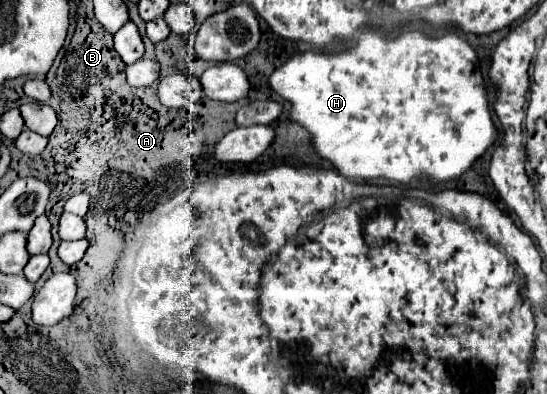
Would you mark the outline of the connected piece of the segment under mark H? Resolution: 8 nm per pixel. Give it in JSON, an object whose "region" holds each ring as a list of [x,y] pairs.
{"region":[[[365,32],[359,38],[357,46],[351,46],[351,48],[347,48],[343,52],[333,52],[333,54],[303,52],[303,54],[291,56],[283,66],[279,66],[271,74],[269,84],[279,96],[283,96],[285,100],[289,100],[293,104],[289,116],[311,132],[315,152],[321,158],[329,160],[345,178],[349,178],[349,180],[365,180],[365,182],[377,180],[377,178],[387,178],[393,184],[411,184],[411,182],[433,184],[433,182],[447,182],[451,178],[461,176],[495,142],[497,130],[495,130],[493,120],[491,120],[487,94],[485,94],[485,82],[481,78],[481,72],[477,70],[477,62],[479,62],[477,60],[477,52],[465,40],[461,40],[455,32],[447,32],[441,38],[429,38],[429,36],[421,34],[421,32],[403,32],[397,38],[383,38],[377,32]]]}

